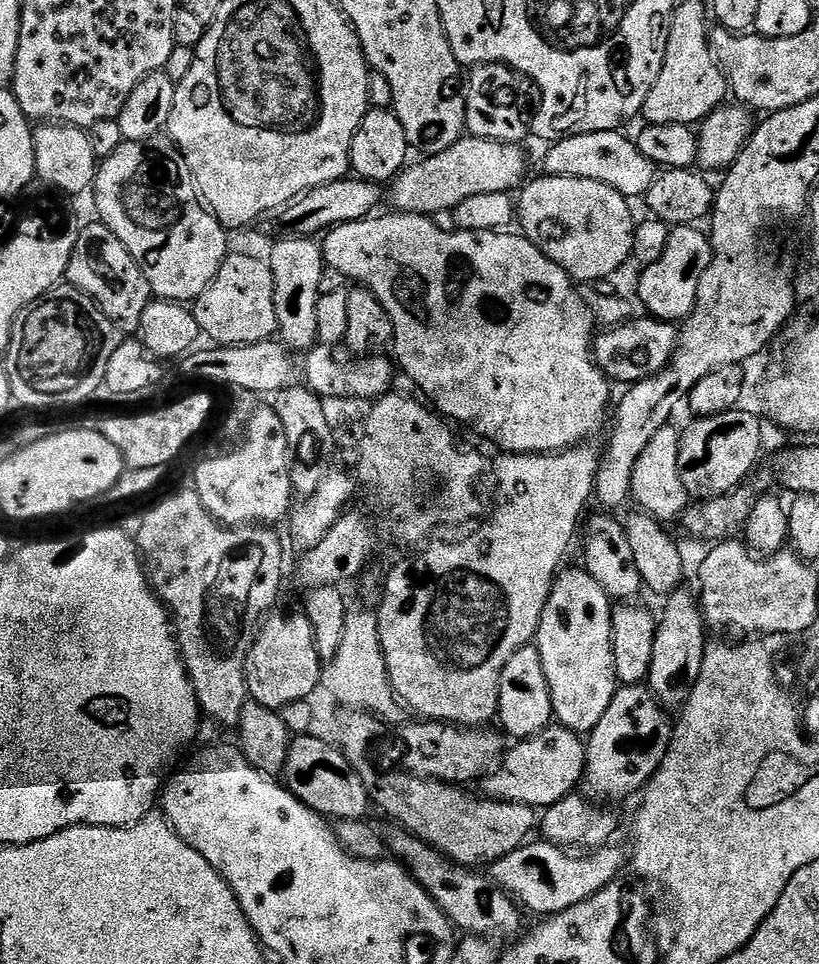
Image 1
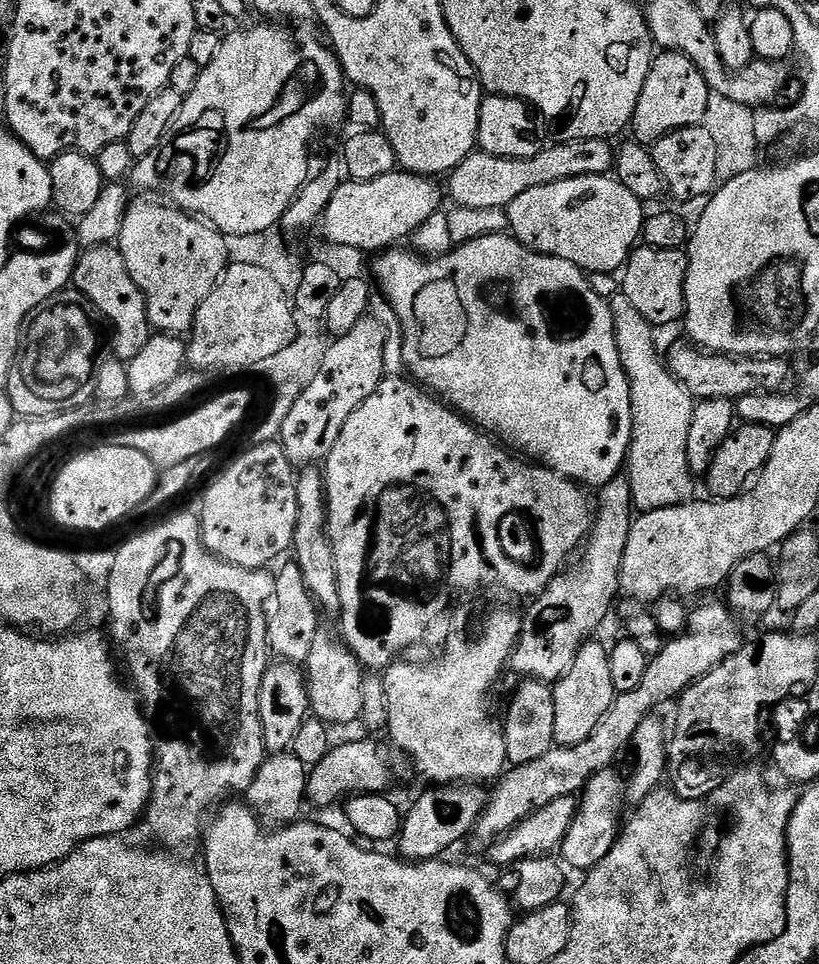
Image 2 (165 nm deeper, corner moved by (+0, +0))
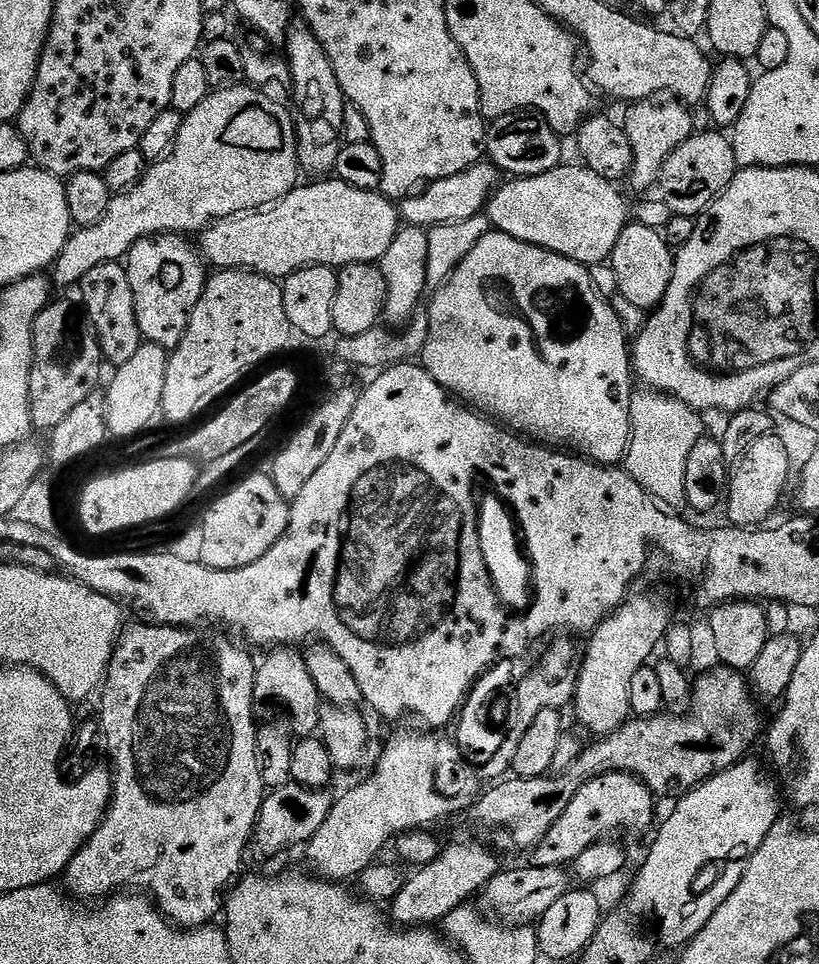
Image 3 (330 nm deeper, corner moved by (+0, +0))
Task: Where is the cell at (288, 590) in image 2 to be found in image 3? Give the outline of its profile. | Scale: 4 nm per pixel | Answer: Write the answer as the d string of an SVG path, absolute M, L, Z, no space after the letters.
M277 646L265 656L268 657L259 661L256 670L252 699L255 715L264 722L283 722L297 737L315 737L320 726L322 701L314 678L310 678L310 670L306 670L303 655L295 647Z

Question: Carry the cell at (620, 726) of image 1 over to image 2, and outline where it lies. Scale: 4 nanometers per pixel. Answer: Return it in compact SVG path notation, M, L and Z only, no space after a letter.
M615 767L603 768L601 772L590 778L584 791L578 800L576 817L566 834L566 838L560 843L558 856L569 869L577 868L580 874L587 873L588 869L598 866L606 854L614 846L616 837L622 831L622 818L620 811L626 808L626 780L623 775L616 773Z

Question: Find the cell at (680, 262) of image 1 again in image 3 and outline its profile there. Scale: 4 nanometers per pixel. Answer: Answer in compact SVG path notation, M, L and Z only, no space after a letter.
M629 222L622 230L622 234L614 246L610 257L611 264L612 276L616 279L615 291L619 296L626 298L626 302L634 302L634 306L645 310L654 310L660 305L662 298L666 298L666 290L670 290L670 278L674 274L676 257L674 255L673 245L669 244L667 239L665 239L661 229L651 228L639 222Z

